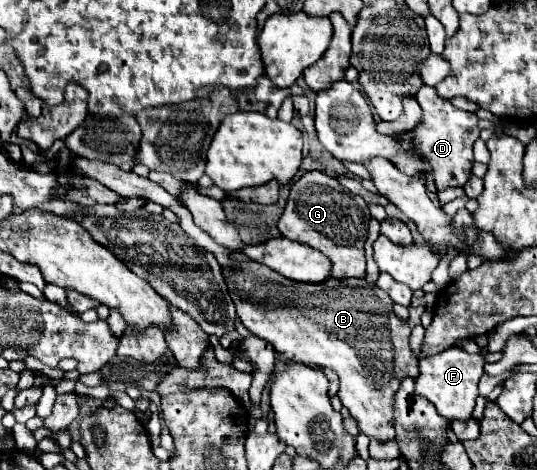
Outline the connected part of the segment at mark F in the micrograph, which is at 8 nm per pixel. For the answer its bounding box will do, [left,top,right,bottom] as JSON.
[416,346,484,420]

